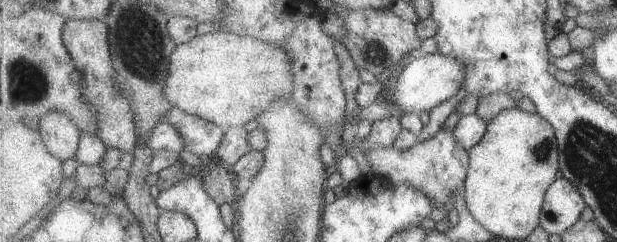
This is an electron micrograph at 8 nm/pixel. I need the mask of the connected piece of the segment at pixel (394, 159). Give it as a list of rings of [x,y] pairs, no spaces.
[[[441,130],[433,138],[417,141],[410,149],[399,151],[395,147],[373,146],[369,152],[362,150],[373,170],[374,176],[392,184],[409,184],[425,192],[434,208],[452,207],[451,197],[465,188],[470,172],[470,151],[457,142],[455,130]]]

